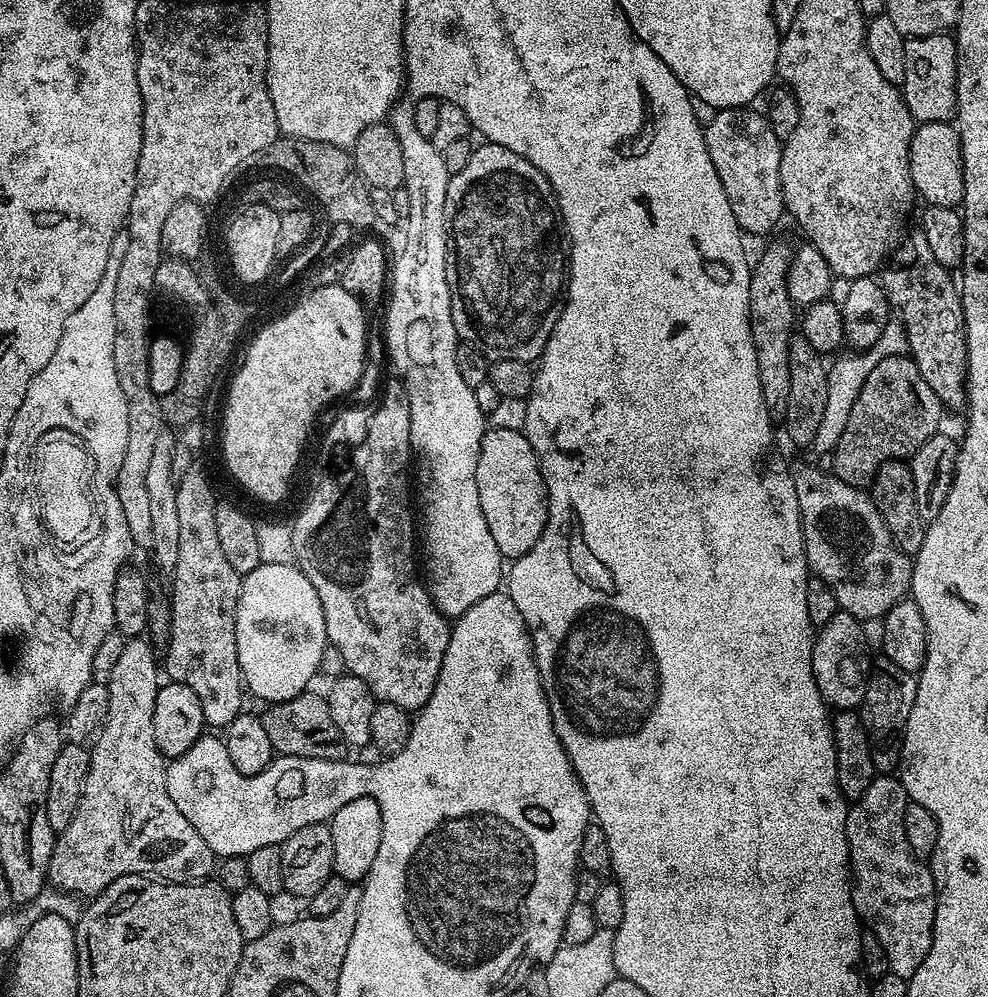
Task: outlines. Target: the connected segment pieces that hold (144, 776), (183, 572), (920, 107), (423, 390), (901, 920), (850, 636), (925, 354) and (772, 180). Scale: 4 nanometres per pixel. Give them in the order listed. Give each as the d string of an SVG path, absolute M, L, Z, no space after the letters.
M125 639L124 645L122 646L122 654L119 655L118 662L114 665L114 670L110 670L106 681L108 685L106 726L90 749L92 753L90 774L86 774L86 786L84 787L82 798L78 802L78 810L74 814L70 826L66 826L66 830L62 830L56 836L56 845L52 847L52 857L50 858L50 866L48 867L48 879L51 887L54 886L53 889L79 894L84 898L95 898L105 888L110 887L119 876L151 876L178 884L194 884L207 881L213 875L218 863L216 853L210 850L210 846L206 846L206 842L202 842L202 834L198 834L198 830L194 830L194 826L190 826L190 822L186 822L182 810L178 810L178 806L174 806L174 798L170 798L170 794L166 790L166 757L160 753L158 746L154 742L154 702L156 701L156 695L162 683L162 672L158 667L158 656L155 656L152 651L154 651L153 645L147 639Z
M193 466L186 478L178 481L176 486L178 502L178 562L170 573L172 579L172 629L168 635L166 651L162 656L162 668L169 681L190 686L202 702L202 718L205 725L212 730L227 729L234 718L241 715L246 697L246 685L240 674L238 646L236 645L236 607L240 597L242 577L236 573L234 566L226 562L222 546L218 543L218 526L214 522L218 497L212 493L212 484L200 466Z
M939 32L929 36L914 36L905 39L906 46L906 78L902 85L904 101L910 110L912 119L920 124L942 122L943 124L956 119L956 41L951 35Z
M404 98L392 105L392 111L390 113L390 123L392 125L392 129L394 130L394 134L398 138L398 146L402 146L402 166L404 167L403 188L406 190L406 194L410 194L410 214L406 218L406 224L408 224L408 233L406 233L404 236L404 249L401 250L400 257L398 257L397 260L395 257L394 263L391 265L390 268L390 295L387 297L386 300L386 308L388 304L388 352L390 355L392 355L392 360L394 363L396 363L397 370L400 371L397 373L399 379L403 380L404 382L404 389L408 391L408 401L410 402L410 438L412 439L412 451L414 453L414 480L415 483L416 480L418 483L420 483L420 512L418 508L418 540L419 543L422 545L422 572L423 575L426 577L426 587L428 590L428 595L431 596L433 602L435 602L436 604L436 607L439 608L439 610L443 612L445 616L449 618L455 618L457 616L461 616L461 614L466 610L470 610L470 606L474 606L474 602L482 602L482 598L486 598L488 595L490 595L491 592L495 592L501 587L500 575L502 575L504 572L504 564L506 565L506 560L505 557L500 555L498 545L496 545L496 543L494 542L494 537L492 537L492 535L490 534L490 526L486 526L486 518L482 514L482 506L478 502L478 482L476 481L476 471L478 470L478 454L480 453L480 443L482 442L482 438L484 437L484 433L486 431L486 414L482 410L478 410L478 398L476 397L476 389L471 388L470 386L466 386L466 382L462 382L462 374L458 374L458 362L456 361L456 345L458 343L458 337L456 334L456 327L454 326L454 322L452 321L450 286L448 285L448 279L446 278L446 262L448 261L448 225L444 219L444 203L446 202L446 190L448 189L448 181L450 177L448 175L448 171L446 170L446 166L442 166L442 158L440 157L440 152L437 148L435 148L435 146L433 146L431 139L429 139L429 137L427 136L423 136L422 134L418 134L418 129L414 126L414 110L412 109L412 106L413 101L411 99L407 100L407 98Z
M892 774L877 775L866 794L848 809L846 838L856 914L881 943L889 972L909 980L922 966L932 941L936 917L936 883L931 867L919 860L906 842L904 811L910 803L906 790Z
M836 611L834 618L815 633L812 642L812 669L824 703L832 710L859 709L864 697L864 682L868 678L870 655L864 641L865 625L848 612Z
M917 243L916 252L916 260L905 268L883 273L884 292L904 326L911 359L916 361L930 390L934 390L945 409L963 409L968 398L968 335L964 332L962 292L957 281L956 284L952 281L953 273L936 261L925 244Z
M725 108L719 109L717 114L710 124L705 125L704 137L706 138L707 149L710 152L711 162L714 164L715 170L718 172L718 178L722 181L722 188L726 193L726 198L729 199L730 210L734 211L734 218L738 222L741 231L747 235L750 234L766 234L783 218L785 213L784 196L781 194L781 150L783 143L774 134L773 128L770 126L767 117L763 113L756 113L752 108Z

